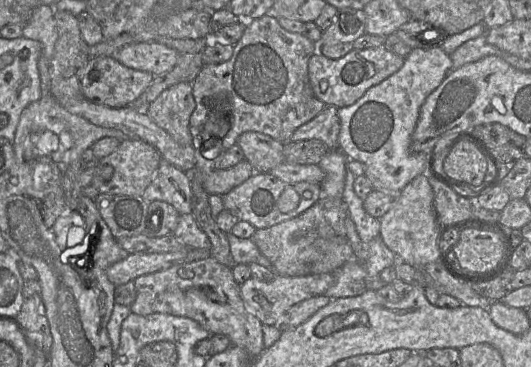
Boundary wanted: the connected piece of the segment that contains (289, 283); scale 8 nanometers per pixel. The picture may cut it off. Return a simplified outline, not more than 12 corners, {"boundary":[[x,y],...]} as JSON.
{"boundary":[[332,273],[240,286],[245,305],[264,325],[277,326],[294,305],[324,295]]}

